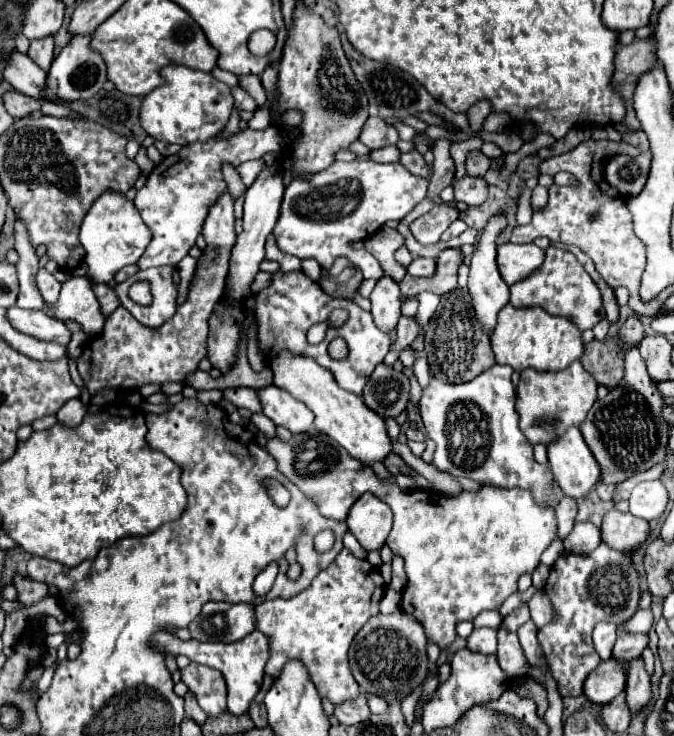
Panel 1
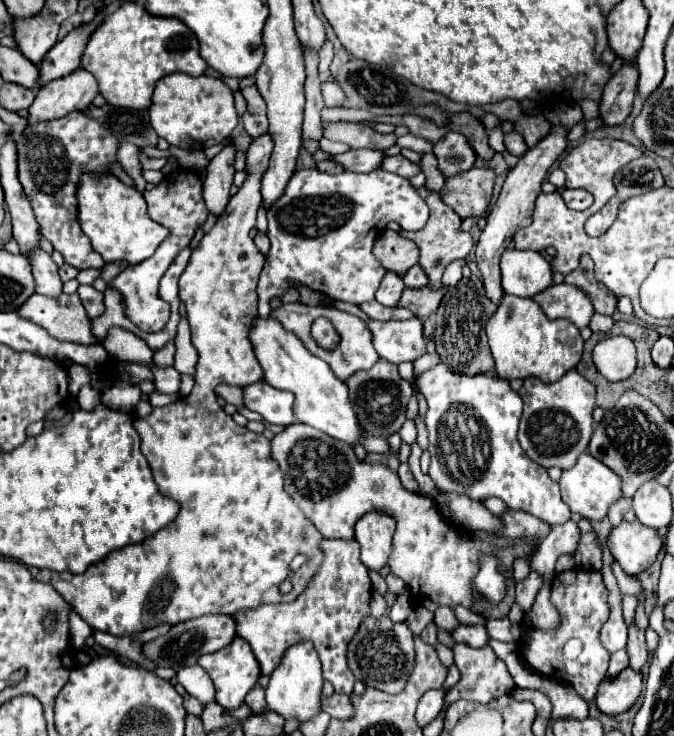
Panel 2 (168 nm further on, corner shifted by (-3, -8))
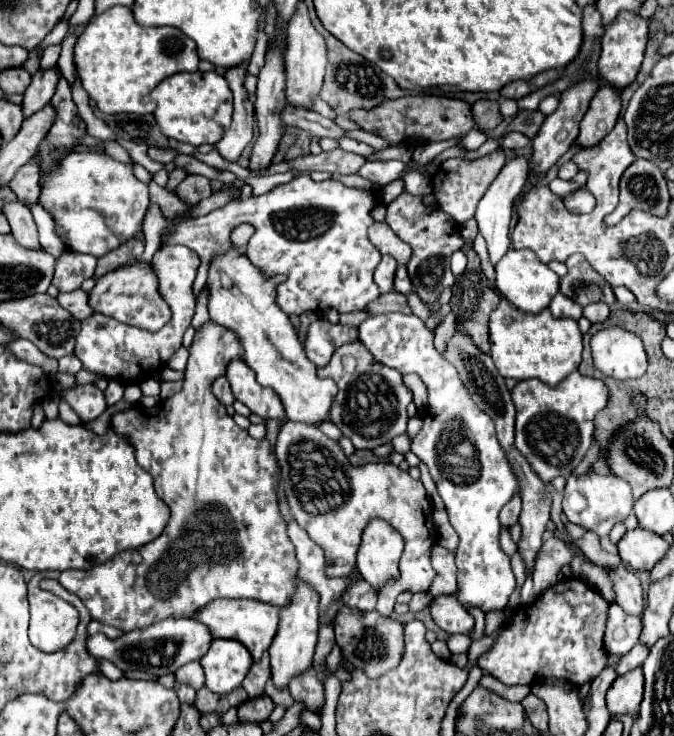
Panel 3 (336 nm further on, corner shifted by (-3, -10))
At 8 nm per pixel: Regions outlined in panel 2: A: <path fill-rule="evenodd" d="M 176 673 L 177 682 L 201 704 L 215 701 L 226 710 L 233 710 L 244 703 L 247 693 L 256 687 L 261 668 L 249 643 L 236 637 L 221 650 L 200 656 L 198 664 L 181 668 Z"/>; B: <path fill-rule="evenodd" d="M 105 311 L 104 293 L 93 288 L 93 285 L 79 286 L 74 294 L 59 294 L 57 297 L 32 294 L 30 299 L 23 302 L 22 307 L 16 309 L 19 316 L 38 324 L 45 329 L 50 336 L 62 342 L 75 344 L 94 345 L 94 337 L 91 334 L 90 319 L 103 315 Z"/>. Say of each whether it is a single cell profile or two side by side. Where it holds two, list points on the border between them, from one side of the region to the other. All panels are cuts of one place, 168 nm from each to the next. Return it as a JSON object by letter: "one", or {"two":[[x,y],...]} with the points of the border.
{"A":{"two":[[197,665],[210,677],[214,688],[214,700]]},"B":{"two":[[76,293],[83,306],[89,319]]}}

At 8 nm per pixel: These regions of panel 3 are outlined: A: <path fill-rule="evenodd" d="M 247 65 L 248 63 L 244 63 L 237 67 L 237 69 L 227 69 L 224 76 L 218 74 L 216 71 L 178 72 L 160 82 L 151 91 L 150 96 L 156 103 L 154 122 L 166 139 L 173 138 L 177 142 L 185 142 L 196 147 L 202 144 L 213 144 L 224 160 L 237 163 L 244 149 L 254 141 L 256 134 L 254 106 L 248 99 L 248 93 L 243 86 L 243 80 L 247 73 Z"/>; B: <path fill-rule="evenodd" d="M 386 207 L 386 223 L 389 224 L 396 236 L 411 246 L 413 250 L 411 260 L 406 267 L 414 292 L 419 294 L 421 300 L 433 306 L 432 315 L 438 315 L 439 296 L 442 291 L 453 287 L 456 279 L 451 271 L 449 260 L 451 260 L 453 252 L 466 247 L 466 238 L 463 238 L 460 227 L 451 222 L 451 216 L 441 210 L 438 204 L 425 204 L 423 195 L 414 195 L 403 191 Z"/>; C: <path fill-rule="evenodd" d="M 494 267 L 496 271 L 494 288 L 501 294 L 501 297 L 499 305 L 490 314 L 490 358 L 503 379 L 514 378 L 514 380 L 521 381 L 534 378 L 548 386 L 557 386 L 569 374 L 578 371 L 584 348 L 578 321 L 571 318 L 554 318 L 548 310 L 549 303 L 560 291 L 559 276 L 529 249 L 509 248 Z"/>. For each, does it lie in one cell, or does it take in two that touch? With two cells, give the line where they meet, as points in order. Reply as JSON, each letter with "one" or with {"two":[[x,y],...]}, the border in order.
{"A":{"two":[[224,76],[232,95],[233,111],[230,125],[215,145]]},"B":"one","C":{"two":[[501,297],[503,296],[511,301],[523,311],[535,312],[545,307],[547,308]]}}

